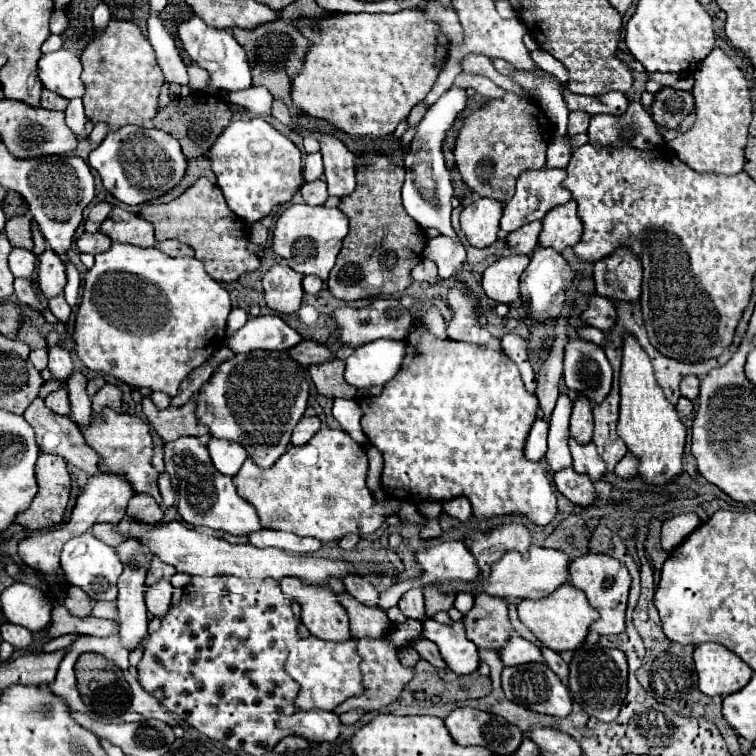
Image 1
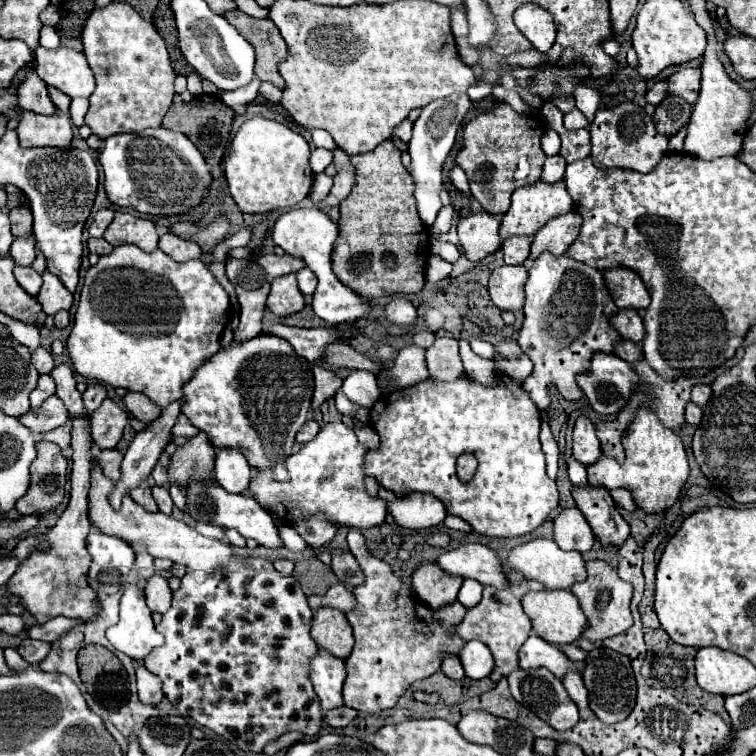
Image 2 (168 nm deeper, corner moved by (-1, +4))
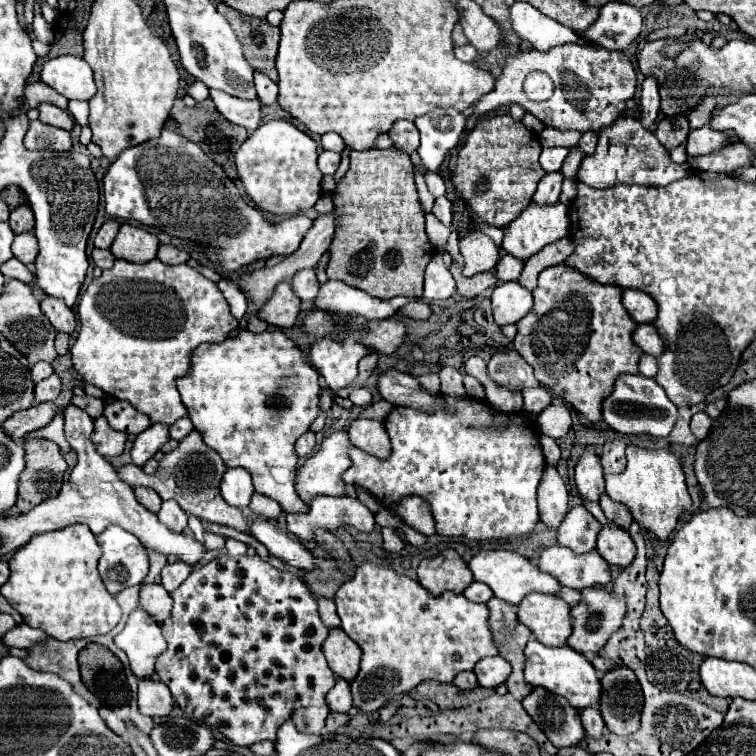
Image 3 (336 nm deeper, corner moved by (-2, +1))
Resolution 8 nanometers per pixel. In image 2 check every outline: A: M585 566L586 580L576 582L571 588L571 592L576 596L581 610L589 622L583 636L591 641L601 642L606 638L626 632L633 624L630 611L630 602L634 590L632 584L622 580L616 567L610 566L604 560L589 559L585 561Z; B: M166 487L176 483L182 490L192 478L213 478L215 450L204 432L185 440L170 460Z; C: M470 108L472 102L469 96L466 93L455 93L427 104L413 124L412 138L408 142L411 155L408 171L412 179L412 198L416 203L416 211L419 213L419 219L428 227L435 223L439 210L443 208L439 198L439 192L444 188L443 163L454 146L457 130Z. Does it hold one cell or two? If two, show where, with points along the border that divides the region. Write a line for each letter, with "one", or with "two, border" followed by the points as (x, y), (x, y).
A: one
B: one
C: one

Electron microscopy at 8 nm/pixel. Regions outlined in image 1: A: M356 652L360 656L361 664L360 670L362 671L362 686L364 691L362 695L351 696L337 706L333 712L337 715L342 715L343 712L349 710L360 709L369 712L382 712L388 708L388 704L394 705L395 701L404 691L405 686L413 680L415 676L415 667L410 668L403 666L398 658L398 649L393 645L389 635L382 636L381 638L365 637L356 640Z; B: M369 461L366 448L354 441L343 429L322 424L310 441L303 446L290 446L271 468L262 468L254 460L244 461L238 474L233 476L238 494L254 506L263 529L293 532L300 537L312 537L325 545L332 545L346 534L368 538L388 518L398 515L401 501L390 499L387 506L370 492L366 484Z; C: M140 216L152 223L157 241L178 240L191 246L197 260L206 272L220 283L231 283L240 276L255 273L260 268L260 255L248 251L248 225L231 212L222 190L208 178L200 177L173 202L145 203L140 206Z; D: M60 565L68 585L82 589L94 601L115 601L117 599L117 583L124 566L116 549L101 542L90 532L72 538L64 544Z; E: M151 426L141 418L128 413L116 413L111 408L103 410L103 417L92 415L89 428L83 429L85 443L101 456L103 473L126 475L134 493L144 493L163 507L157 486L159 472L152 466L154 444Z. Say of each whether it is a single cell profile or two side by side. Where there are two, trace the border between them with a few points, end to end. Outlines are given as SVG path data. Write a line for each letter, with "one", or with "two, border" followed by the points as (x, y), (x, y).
A: one
B: one
C: one
D: one
E: one

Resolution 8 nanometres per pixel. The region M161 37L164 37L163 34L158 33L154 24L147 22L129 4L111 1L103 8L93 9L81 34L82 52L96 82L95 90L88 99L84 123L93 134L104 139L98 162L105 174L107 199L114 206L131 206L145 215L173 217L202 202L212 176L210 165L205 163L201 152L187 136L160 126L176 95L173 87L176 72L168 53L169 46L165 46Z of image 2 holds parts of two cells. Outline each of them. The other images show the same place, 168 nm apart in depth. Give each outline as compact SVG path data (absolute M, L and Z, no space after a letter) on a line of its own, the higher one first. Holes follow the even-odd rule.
M111 1L103 8L93 9L82 28L82 52L93 71L96 87L88 99L88 111L84 123L101 139L120 133L141 133L146 128L160 126L165 113L176 95L173 81L176 72L168 53L169 46L163 42L154 24L147 22L129 4Z
M161 126L146 128L141 133L120 133L107 137L104 139L98 158L98 162L103 168L103 174L105 174L104 187L107 199L114 206L131 206L138 213L145 215L173 217L193 209L202 202L206 189L212 181L210 165L205 163L201 152L188 140L187 136L182 132L168 130Z

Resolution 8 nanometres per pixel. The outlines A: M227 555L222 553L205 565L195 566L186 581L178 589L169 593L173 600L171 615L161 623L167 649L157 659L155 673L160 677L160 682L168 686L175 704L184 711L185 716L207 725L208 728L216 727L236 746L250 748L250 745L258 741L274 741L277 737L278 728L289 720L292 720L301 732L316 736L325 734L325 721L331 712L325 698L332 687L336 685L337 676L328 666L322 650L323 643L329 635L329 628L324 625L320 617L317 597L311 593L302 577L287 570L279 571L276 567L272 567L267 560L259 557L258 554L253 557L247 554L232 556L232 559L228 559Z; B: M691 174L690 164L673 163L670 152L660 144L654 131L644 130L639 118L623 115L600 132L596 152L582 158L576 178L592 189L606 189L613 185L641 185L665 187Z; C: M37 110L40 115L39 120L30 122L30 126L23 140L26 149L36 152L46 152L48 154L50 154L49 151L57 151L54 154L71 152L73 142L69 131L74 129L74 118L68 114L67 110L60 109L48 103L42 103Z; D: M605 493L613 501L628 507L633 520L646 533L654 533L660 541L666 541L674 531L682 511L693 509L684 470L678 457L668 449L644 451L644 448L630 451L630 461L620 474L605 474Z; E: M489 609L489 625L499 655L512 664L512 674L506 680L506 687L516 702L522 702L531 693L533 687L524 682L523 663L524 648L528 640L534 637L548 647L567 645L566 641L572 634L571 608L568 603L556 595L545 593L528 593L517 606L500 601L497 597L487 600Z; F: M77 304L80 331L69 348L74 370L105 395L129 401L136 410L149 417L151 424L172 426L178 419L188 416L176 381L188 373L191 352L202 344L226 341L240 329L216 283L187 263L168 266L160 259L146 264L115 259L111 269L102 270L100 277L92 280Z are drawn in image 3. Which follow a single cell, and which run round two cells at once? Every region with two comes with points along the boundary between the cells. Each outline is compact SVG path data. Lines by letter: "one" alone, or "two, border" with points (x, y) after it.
A: one
B: one
C: two, border (38, 120), (58, 126), (68, 132)
D: one
E: two, border (517, 606), (517, 618), (533, 636)
F: one

